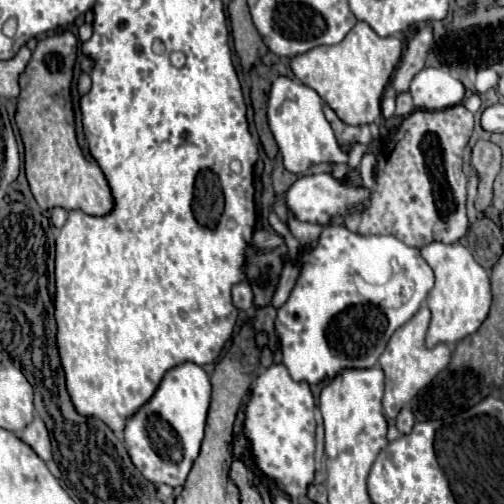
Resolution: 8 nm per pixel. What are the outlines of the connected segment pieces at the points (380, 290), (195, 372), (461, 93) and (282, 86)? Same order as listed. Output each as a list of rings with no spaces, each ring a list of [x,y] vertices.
[[[327,226],[321,232],[319,244],[303,252],[299,276],[291,296],[277,310],[275,330],[281,342],[281,362],[293,380],[307,382],[311,386],[323,380],[331,380],[337,376],[337,372],[347,368],[373,368],[385,350],[389,336],[415,316],[431,288],[433,270],[421,258],[417,248],[411,248],[389,234],[361,236],[347,230],[345,226]]]
[[[193,362],[171,368],[159,384],[153,398],[127,420],[125,444],[135,468],[153,484],[183,486],[199,456],[205,418],[211,400],[211,384],[205,370]]]
[[[423,68],[413,78],[411,96],[415,108],[445,110],[453,104],[461,104],[465,98],[465,86],[441,68]]]
[[[277,76],[269,90],[267,120],[279,152],[283,154],[283,164],[289,172],[303,174],[307,168],[321,162],[347,162],[347,154],[339,150],[335,134],[323,114],[323,102],[313,88],[287,76]]]

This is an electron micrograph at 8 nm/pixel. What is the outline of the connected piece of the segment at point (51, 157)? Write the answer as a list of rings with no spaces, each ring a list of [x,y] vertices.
[[[69,30],[41,38],[37,42],[37,48],[33,50],[33,58],[19,78],[21,94],[17,100],[15,122],[17,122],[17,128],[19,128],[23,144],[25,144],[27,182],[31,186],[31,192],[33,192],[37,204],[43,210],[63,208],[63,210],[81,210],[89,216],[107,216],[113,210],[111,188],[109,188],[99,164],[93,160],[87,160],[83,156],[79,142],[77,142],[77,132],[75,132],[71,82],[73,82],[73,68],[75,68],[75,58],[77,58],[77,46],[79,46],[79,40]]]

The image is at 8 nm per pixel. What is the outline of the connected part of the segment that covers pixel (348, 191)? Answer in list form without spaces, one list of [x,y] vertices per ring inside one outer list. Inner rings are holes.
[[[351,172],[351,184],[341,184],[331,174],[315,174],[315,176],[303,176],[299,178],[285,194],[287,208],[297,220],[303,222],[315,222],[315,224],[329,224],[329,220],[337,214],[345,216],[349,210],[357,208],[361,210],[367,202],[369,190],[361,188],[361,178],[357,172]]]

